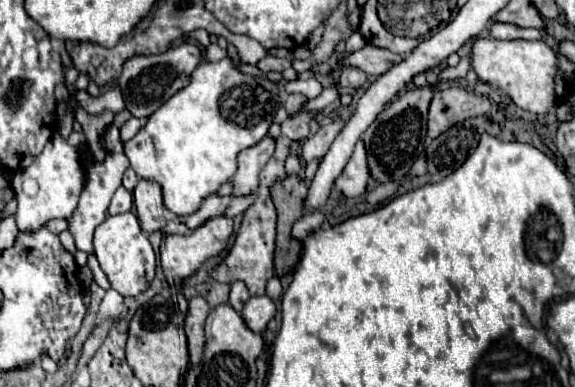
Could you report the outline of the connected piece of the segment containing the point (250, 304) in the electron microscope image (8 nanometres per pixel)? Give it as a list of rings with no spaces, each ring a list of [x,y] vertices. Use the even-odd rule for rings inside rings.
[[[263,295],[263,297],[251,297],[243,309],[243,319],[247,327],[255,333],[263,333],[267,329],[267,323],[275,317],[275,303]]]

